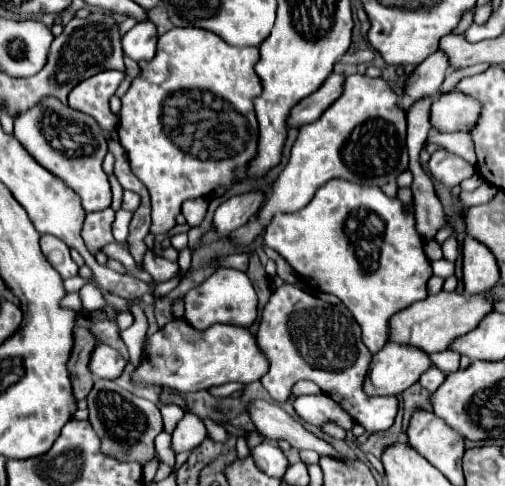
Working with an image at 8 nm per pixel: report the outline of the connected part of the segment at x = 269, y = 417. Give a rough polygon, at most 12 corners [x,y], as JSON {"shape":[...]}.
{"shape":[[256,400],[256,430],[292,448],[346,460],[330,442],[308,432],[280,406]]}

